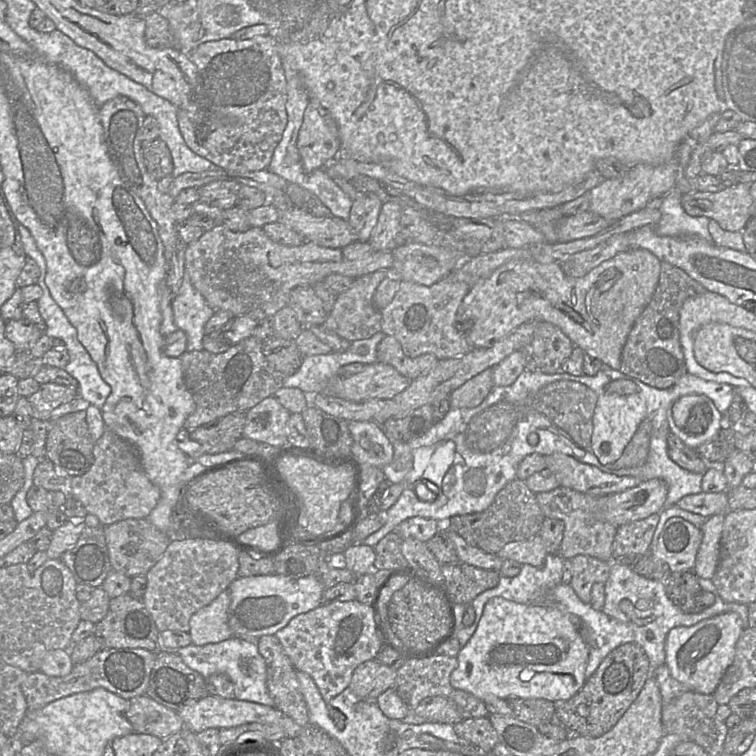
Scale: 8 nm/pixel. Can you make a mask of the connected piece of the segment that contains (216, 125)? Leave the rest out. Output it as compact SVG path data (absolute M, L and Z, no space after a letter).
M270 35L250 39L225 38L199 45L189 59L196 66L197 92L187 107L178 108L177 120L186 145L226 172L253 172L269 167L273 151L287 124L286 74L277 40Z

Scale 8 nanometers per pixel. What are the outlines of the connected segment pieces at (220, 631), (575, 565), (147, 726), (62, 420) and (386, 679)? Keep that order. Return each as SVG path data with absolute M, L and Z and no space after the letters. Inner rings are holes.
M226 589L210 604L191 616L189 634L192 644L203 646L233 637L233 632L228 624L229 606L230 594Z
M582 554L574 556L570 560L572 562L570 586L584 603L590 603L592 586L595 583L606 583L612 562Z
M146 695L129 701L130 706L125 716L136 734L149 734L165 740L184 728L184 722L177 712Z
M85 410L50 420L45 458L53 463L62 476L81 476L89 470L94 461L94 442L89 433Z
M372 659L354 670L348 688L362 701L376 702L380 694L394 687L395 680L396 671Z

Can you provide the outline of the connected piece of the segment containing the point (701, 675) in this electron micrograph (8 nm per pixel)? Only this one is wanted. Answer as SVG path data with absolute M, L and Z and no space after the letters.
M735 612L720 614L691 627L676 627L669 631L665 643L665 664L674 679L689 691L713 694L726 670L732 664L736 643L744 630L740 616Z

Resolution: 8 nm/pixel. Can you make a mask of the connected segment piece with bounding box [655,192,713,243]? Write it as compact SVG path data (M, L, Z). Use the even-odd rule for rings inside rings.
M669 192L661 198L661 219L655 225L656 233L660 236L699 237L713 243L708 229L710 219L687 214L681 204L682 196L679 192Z

